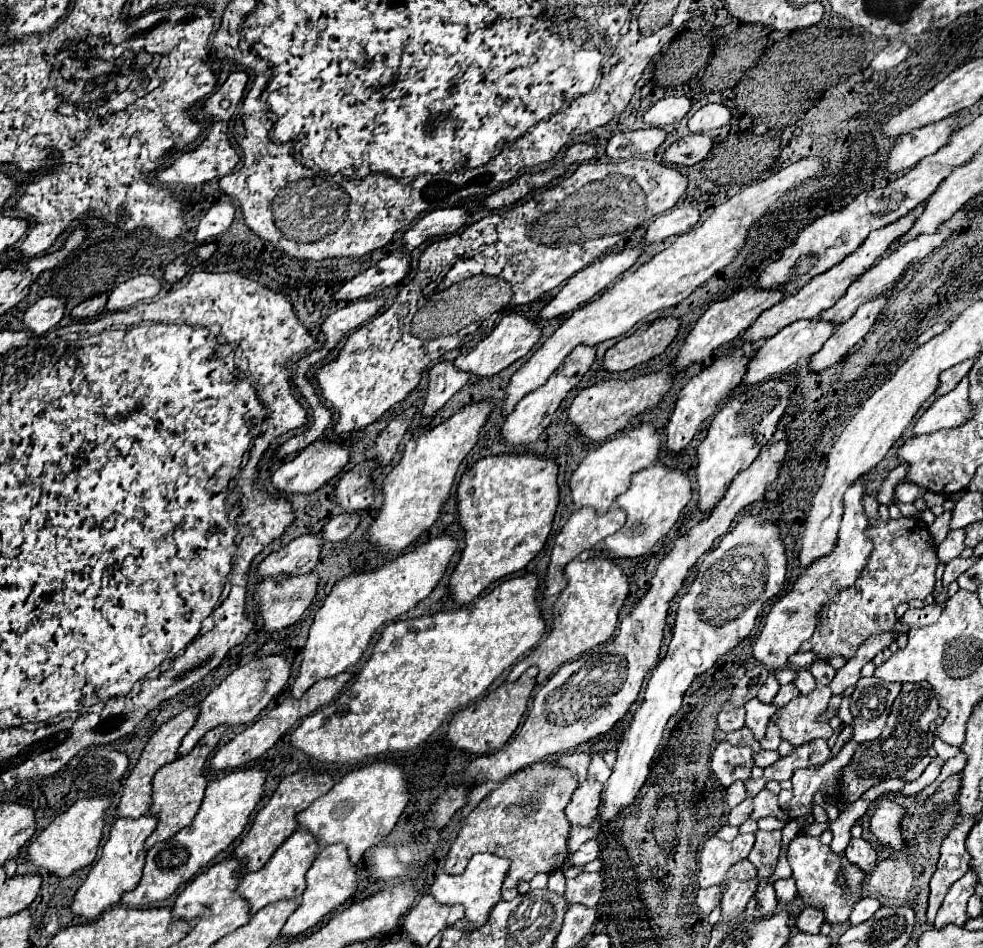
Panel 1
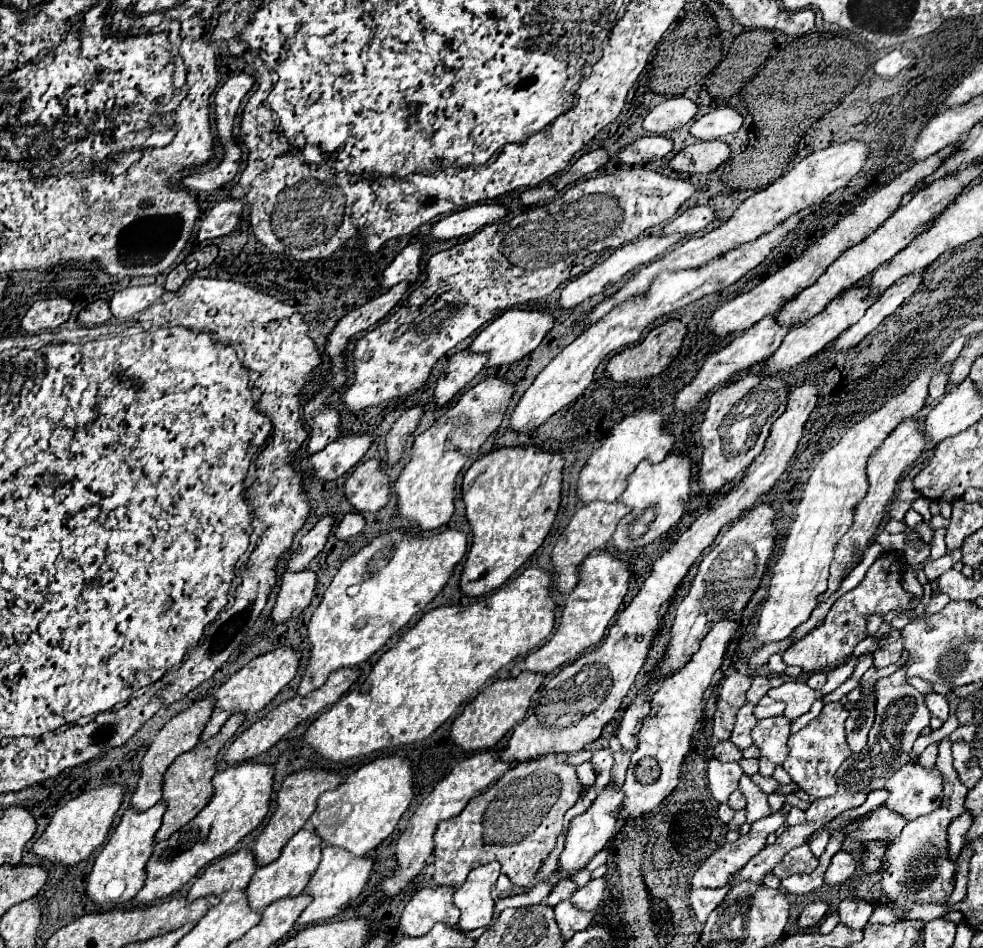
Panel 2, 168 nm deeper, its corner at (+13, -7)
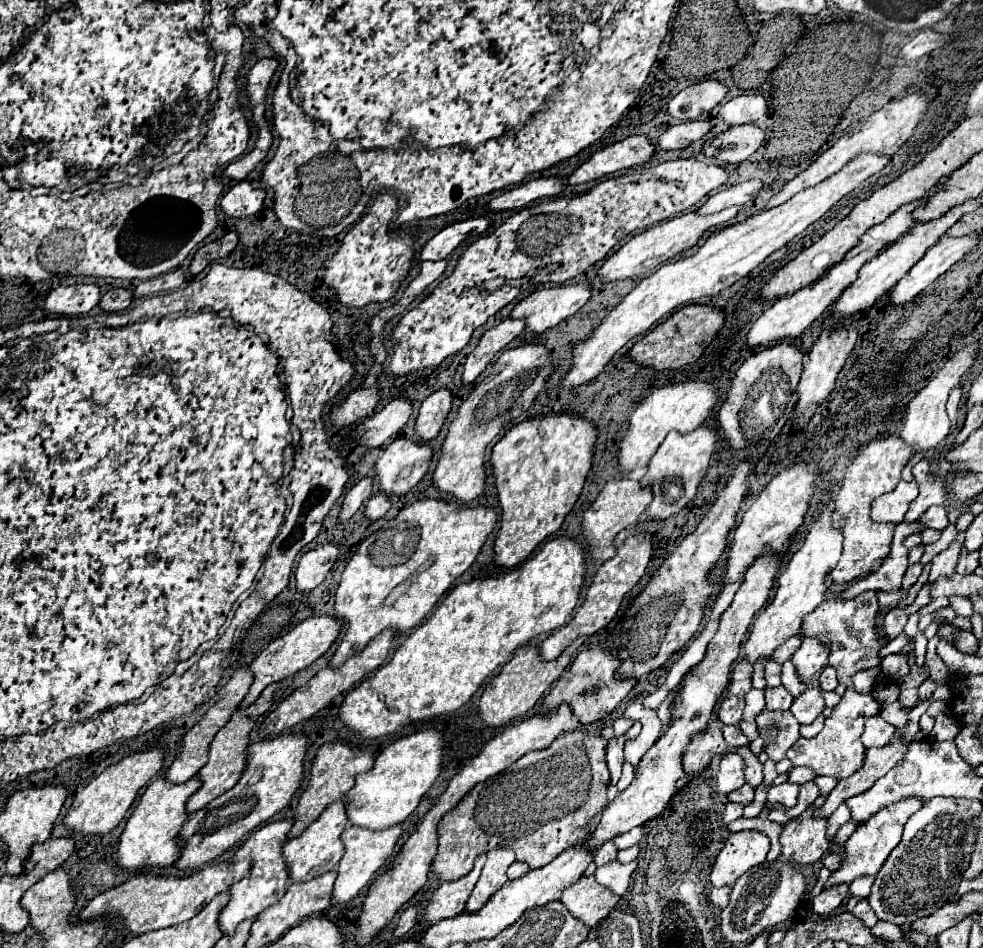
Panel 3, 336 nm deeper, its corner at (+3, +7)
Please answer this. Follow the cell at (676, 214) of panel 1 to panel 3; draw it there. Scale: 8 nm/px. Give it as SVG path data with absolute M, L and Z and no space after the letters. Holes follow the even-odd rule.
M758 178L756 180L746 180L746 182L730 186L730 188L724 188L724 190L720 190L718 194L714 194L706 200L698 208L698 214L714 214L714 212L720 212L720 210L730 208L730 206L752 202L762 188L764 188L764 184Z

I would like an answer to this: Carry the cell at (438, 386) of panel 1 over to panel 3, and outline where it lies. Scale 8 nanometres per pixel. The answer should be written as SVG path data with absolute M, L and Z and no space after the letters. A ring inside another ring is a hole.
M504 320L500 326L488 330L478 346L474 348L474 352L466 358L464 364L464 384L474 382L490 362L496 360L496 356L500 354L500 350L504 350L514 338L518 338L524 332L524 322L522 320Z

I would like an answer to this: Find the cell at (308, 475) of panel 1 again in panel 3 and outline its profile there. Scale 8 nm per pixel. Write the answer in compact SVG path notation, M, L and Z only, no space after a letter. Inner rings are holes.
M396 398L390 404L386 404L378 414L372 418L366 418L354 432L352 438L360 446L382 446L392 434L398 434L408 418L412 416L412 402L408 398Z

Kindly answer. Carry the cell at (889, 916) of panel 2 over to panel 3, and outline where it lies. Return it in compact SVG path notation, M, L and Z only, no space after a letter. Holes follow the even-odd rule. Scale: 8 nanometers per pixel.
M860 900L860 902L854 906L852 914L854 914L856 918L860 918L860 920L864 922L864 926L868 926L868 928L872 928L872 926L878 922L878 918L874 916L874 912L870 910L870 906L868 906L866 900Z

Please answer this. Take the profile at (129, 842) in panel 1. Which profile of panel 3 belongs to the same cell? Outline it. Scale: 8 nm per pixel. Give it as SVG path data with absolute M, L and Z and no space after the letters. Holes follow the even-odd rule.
M194 776L184 784L174 784L168 782L166 778L158 778L150 782L146 792L140 796L140 802L132 816L126 822L126 828L120 836L120 846L118 846L118 866L124 870L140 870L140 868L154 868L154 866L172 866L180 854L184 842L180 840L180 830L184 822L188 820L186 812L186 802L188 798L202 786L200 778Z

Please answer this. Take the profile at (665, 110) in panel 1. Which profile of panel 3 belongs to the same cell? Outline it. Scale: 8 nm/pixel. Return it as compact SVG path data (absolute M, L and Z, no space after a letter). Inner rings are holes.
M704 80L674 96L668 104L668 114L676 120L696 120L716 108L728 94L728 86L720 80Z

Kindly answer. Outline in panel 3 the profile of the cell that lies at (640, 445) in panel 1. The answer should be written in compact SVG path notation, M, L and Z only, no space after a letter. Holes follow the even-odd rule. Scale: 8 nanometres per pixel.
M680 382L654 390L632 414L628 436L620 444L620 470L626 476L630 470L638 466L646 466L650 458L656 454L658 446L664 442L670 430L678 430L680 434L692 432L698 428L712 412L716 402L720 400L720 392L712 382Z

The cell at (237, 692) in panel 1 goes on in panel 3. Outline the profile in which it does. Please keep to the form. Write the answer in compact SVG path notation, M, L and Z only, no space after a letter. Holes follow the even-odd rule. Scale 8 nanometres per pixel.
M312 616L312 618L306 618L304 622L300 622L296 628L292 628L282 638L272 640L268 644L268 648L262 650L262 654L250 664L250 670L254 672L254 684L248 692L248 696L244 698L242 706L246 708L246 706L254 704L266 686L270 686L272 682L284 680L288 676L294 676L296 672L300 672L302 668L306 668L314 660L318 660L322 654L326 654L328 648L334 644L334 640L340 632L340 626L342 626L342 622L336 616Z

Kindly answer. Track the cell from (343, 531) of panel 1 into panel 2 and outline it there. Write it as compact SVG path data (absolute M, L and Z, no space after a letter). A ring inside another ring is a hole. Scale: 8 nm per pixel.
M348 512L348 514L344 514L344 518L336 524L336 528L334 528L332 534L336 536L336 540L348 540L350 536L358 534L362 528L364 528L364 518L362 518L362 514L358 514L358 512Z

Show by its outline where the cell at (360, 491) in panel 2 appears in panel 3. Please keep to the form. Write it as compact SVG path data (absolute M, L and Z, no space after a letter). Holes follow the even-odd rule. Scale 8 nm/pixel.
M396 438L376 462L376 480L386 494L406 494L430 468L432 448L418 440Z

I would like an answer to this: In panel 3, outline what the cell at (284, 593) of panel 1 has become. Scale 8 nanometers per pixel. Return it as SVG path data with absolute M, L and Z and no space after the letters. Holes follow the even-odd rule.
M324 544L310 552L306 552L296 568L296 584L300 592L314 590L332 568L334 560L338 558L338 546L336 544Z

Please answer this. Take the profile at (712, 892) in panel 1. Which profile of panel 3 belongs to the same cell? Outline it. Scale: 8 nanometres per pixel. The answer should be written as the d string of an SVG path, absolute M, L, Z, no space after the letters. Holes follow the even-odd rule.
M724 886L724 888L712 888L710 890L710 900L718 906L718 908L724 908L724 906L728 906L728 902L730 902L730 886Z

